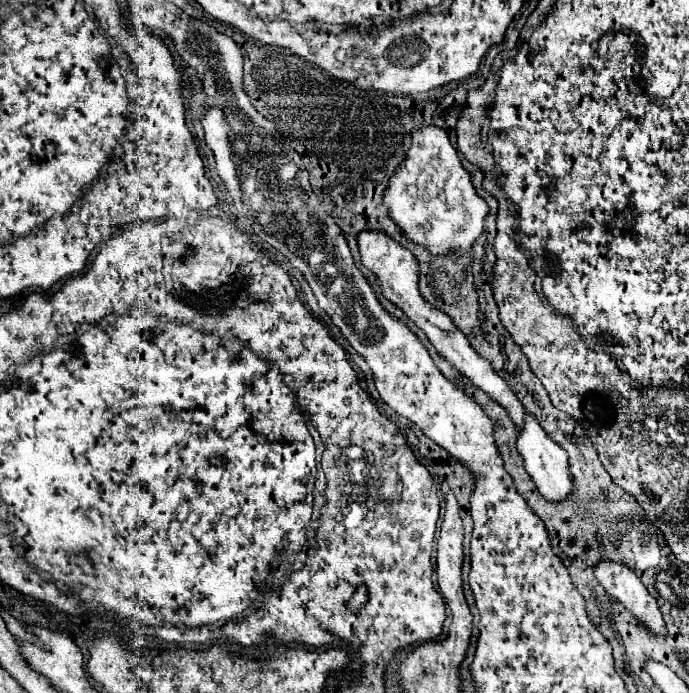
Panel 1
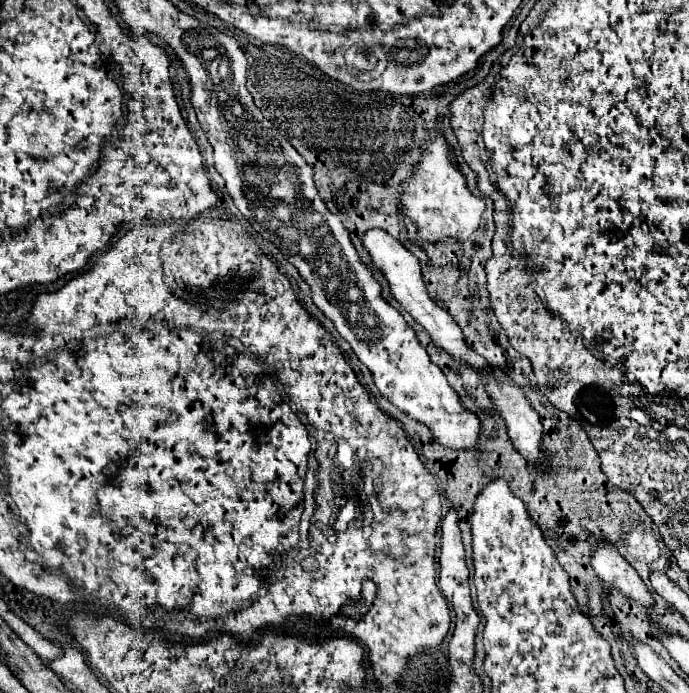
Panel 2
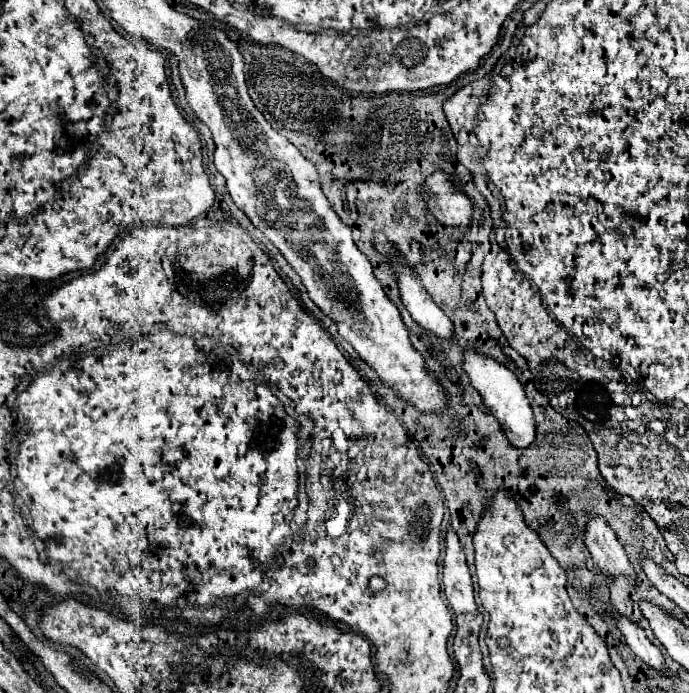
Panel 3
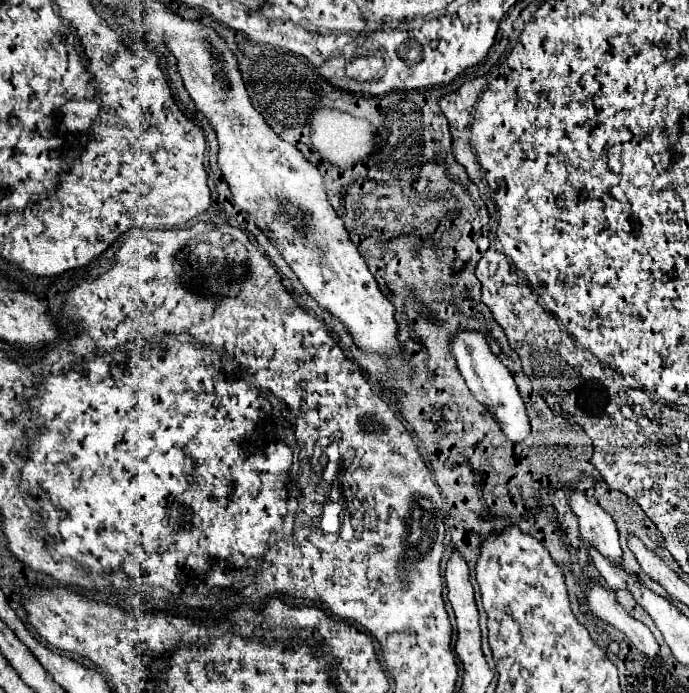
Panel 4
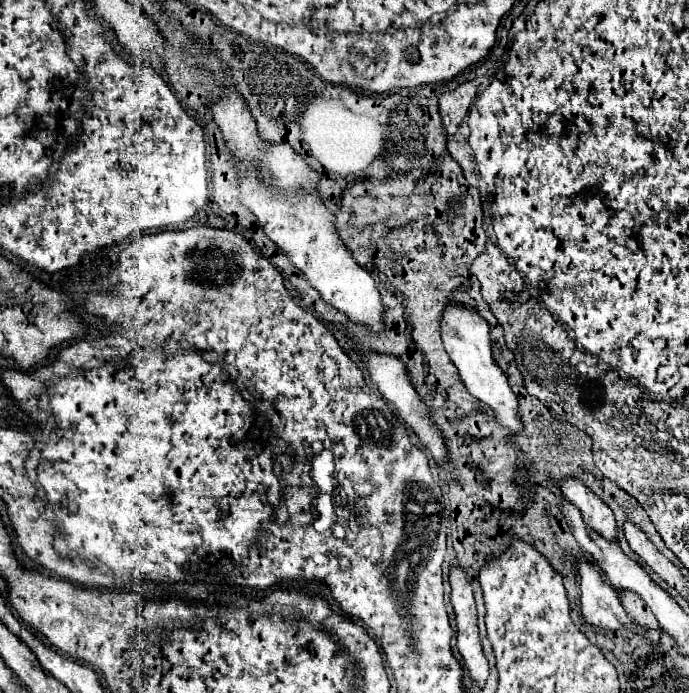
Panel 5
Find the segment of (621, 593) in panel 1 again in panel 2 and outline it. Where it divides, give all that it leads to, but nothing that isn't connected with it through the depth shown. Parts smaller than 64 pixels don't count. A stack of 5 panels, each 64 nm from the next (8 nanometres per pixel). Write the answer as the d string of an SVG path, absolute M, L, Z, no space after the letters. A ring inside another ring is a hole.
M598 540L596 550L592 550L592 568L596 570L598 578L606 586L614 586L624 592L628 598L636 600L640 606L650 608L652 596L636 570L626 562L626 558L618 552L618 548L606 540Z

